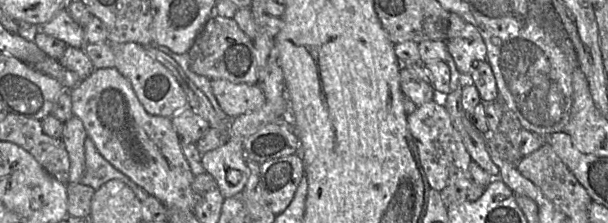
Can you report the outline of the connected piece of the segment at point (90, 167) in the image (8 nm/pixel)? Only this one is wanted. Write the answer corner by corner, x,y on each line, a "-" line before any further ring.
87,136
84,142
85,150
85,171
81,179
81,183
92,187
94,190
99,189
104,183
110,180
120,180
130,187
138,199
143,202
149,194
115,169
105,158
99,153
92,139

